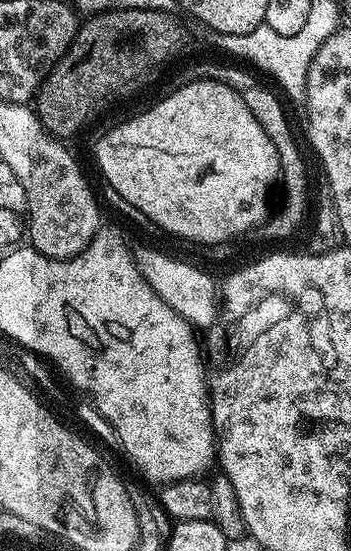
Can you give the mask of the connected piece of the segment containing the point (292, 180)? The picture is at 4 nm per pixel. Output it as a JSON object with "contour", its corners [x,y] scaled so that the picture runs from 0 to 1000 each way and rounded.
{"contour":[[[726,156],[692,167],[689,176],[707,200],[718,200],[718,214],[729,214],[729,221],[741,221],[741,229],[752,229],[752,243],[764,243],[764,250],[775,250],[775,265],[786,265],[786,279],[798,287],[803,303],[798,334],[801,339],[815,339],[815,350],[803,356],[806,370],[795,377],[789,372],[786,383],[761,397],[752,419],[769,436],[815,436],[872,399],[872,376],[883,370],[883,334],[872,328],[872,298],[860,292],[860,276],[849,270],[846,258],[838,256],[826,218],[815,212],[801,185],[792,183],[795,169],[781,167],[766,167],[764,162],[744,160],[744,156]]]}

